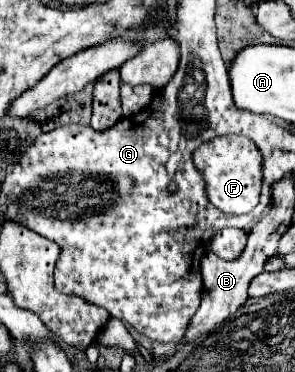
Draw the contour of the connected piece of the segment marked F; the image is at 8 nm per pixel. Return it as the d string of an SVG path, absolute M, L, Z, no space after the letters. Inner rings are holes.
M243 135L215 137L203 143L193 153L193 163L199 169L199 173L203 173L205 177L209 201L223 213L231 213L231 215L243 215L257 207L261 195L261 179L263 179L261 161L263 155L259 147L255 147L255 143L251 143L251 139Z

